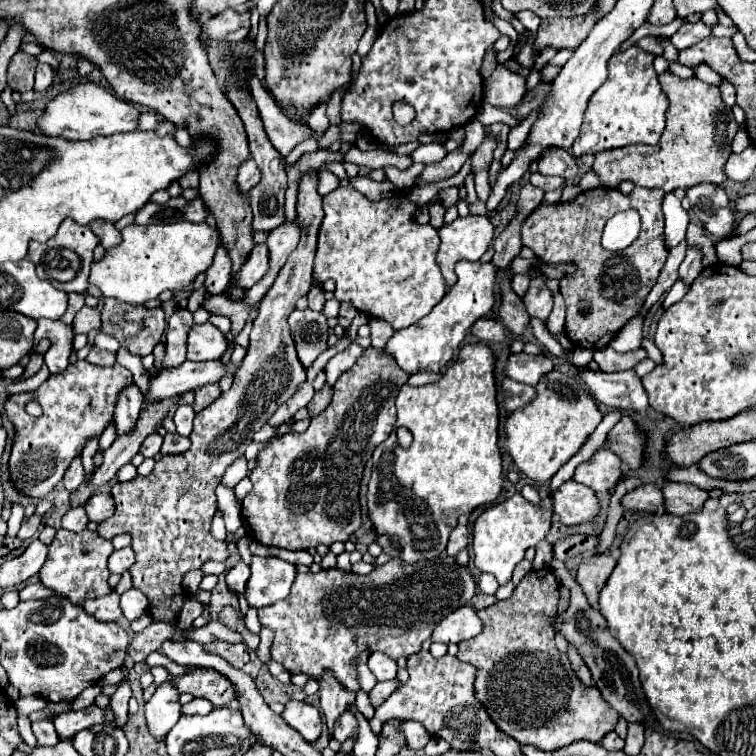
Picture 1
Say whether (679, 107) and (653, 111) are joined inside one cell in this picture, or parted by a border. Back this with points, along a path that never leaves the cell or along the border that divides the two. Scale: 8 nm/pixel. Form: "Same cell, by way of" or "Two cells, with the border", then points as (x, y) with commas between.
Two cells, with the border (594, 155), (604, 150), (623, 148), (634, 144), (656, 145), (660, 141), (665, 128), (665, 115), (667, 114), (669, 100), (658, 82), (657, 75)

